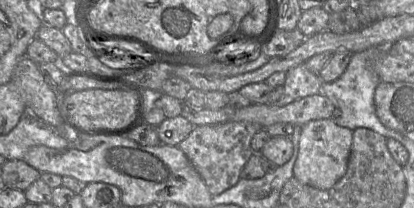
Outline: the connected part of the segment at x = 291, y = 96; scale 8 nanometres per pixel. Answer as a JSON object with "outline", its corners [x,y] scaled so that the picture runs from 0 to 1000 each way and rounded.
{"outline":[[[737,308],[713,317],[691,346],[686,452],[664,510],[691,510],[717,476],[771,452],[778,399],[771,356],[744,337]]]}

